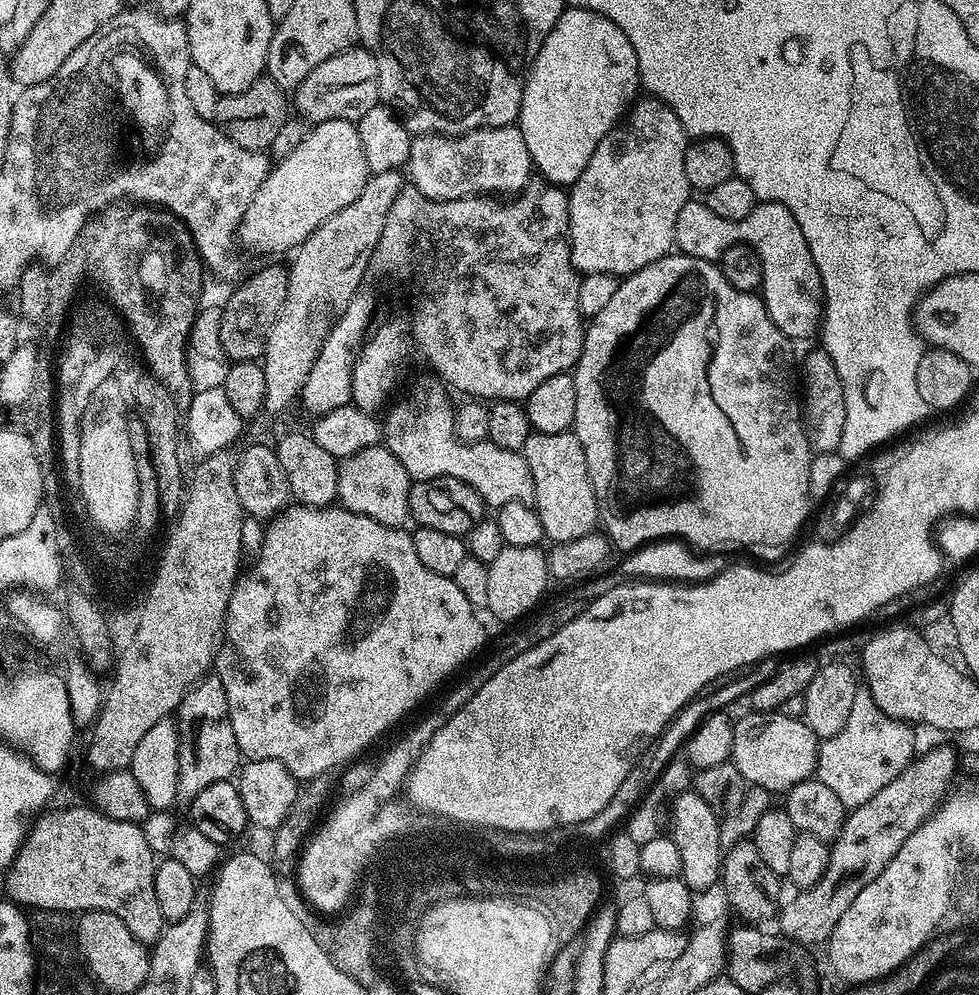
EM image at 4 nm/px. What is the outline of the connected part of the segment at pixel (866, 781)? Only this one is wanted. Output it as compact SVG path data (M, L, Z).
M860 690L854 694L854 704L850 708L850 718L847 719L846 726L833 737L820 740L815 779L822 781L838 797L838 802L844 804L845 809L851 810L862 806L862 802L870 802L870 798L874 798L874 794L878 794L882 786L890 786L890 782L894 782L894 778L902 774L904 767L912 763L917 751L916 736L912 732L915 731L904 721L887 716L866 690Z

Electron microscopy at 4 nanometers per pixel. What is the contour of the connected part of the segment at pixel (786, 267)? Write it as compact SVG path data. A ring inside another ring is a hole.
M696 198L689 199L682 210L678 210L675 247L683 255L716 262L731 244L737 242L749 244L760 256L764 275L762 299L774 326L778 326L789 341L808 340L811 336L813 339L822 319L824 287L818 266L814 266L810 246L806 246L802 226L798 226L794 214L790 214L785 204L757 203L746 219L737 221L718 218L714 210Z

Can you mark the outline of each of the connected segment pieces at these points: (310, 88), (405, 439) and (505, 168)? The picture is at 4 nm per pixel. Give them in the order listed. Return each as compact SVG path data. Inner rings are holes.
M362 46L347 48L344 52L326 58L326 62L321 62L319 66L314 66L314 70L310 70L310 74L306 74L306 78L302 78L302 82L296 87L294 96L296 96L295 111L297 108L301 112L297 113L313 125L321 124L327 120L358 121L362 118L362 114L374 110L374 106L381 103L380 87L378 86L378 62L374 62L372 55Z
M431 379L418 381L387 409L388 417L383 417L382 440L394 458L406 466L413 481L449 476L466 482L489 509L506 506L506 502L532 504L536 499L534 478L524 455L506 450L489 439L473 444L460 440L455 430L456 408L448 397L449 389L439 379Z
M507 124L501 128L479 128L466 133L465 136L417 135L410 146L406 176L411 187L426 194L428 200L462 200L470 196L504 194L500 192L519 194L533 179L534 165L519 127Z

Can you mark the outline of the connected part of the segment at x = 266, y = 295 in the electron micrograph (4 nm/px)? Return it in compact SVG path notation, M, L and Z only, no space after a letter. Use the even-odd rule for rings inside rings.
M282 263L268 264L260 268L248 281L239 283L232 292L232 297L222 304L219 313L220 337L222 350L229 361L259 361L264 355L266 338L270 334L270 326L278 318L282 306L286 302L288 289L288 269ZM245 283L245 284L244 284Z

